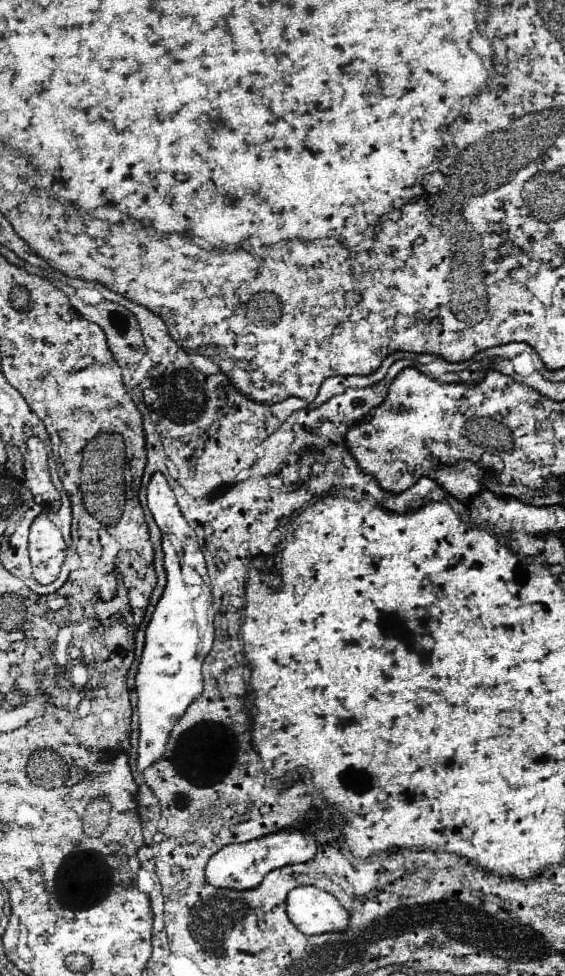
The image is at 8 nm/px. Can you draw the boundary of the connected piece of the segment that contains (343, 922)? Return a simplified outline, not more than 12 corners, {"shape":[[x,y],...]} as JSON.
{"shape":[[295,887],[287,915],[305,935],[347,931],[349,911],[327,891]]}

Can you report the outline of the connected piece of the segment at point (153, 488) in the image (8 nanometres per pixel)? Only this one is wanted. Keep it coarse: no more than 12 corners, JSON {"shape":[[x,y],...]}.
{"shape":[[155,473],[167,587],[135,677],[137,771],[203,693],[213,597],[193,527]]}

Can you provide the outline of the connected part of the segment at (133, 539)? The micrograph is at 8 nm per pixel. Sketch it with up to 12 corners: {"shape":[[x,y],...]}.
{"shape":[[127,501],[107,531],[135,623],[157,583],[153,545],[139,501]]}

